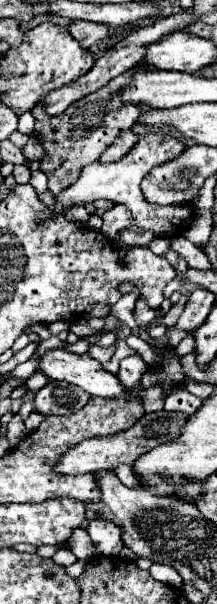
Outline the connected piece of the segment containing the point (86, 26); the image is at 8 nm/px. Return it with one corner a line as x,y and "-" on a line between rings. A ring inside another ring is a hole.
74,22
70,28
70,34
80,42
84,50
88,50
90,46
102,42
108,36
108,30
110,26
96,24
96,22

